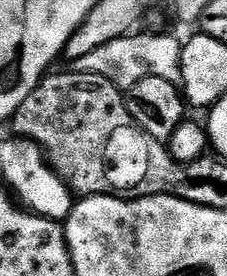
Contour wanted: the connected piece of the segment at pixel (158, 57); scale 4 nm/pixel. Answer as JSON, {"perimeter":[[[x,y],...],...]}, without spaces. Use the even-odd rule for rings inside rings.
{"perimeter":[[[136,31],[129,37],[113,39],[113,43],[105,43],[105,47],[97,47],[97,51],[85,55],[85,59],[77,59],[73,65],[80,73],[101,75],[103,80],[113,83],[120,91],[126,91],[141,83],[146,77],[169,79],[169,83],[179,85],[182,82],[181,55],[183,46],[180,38],[170,37],[167,33],[143,33]]]}

